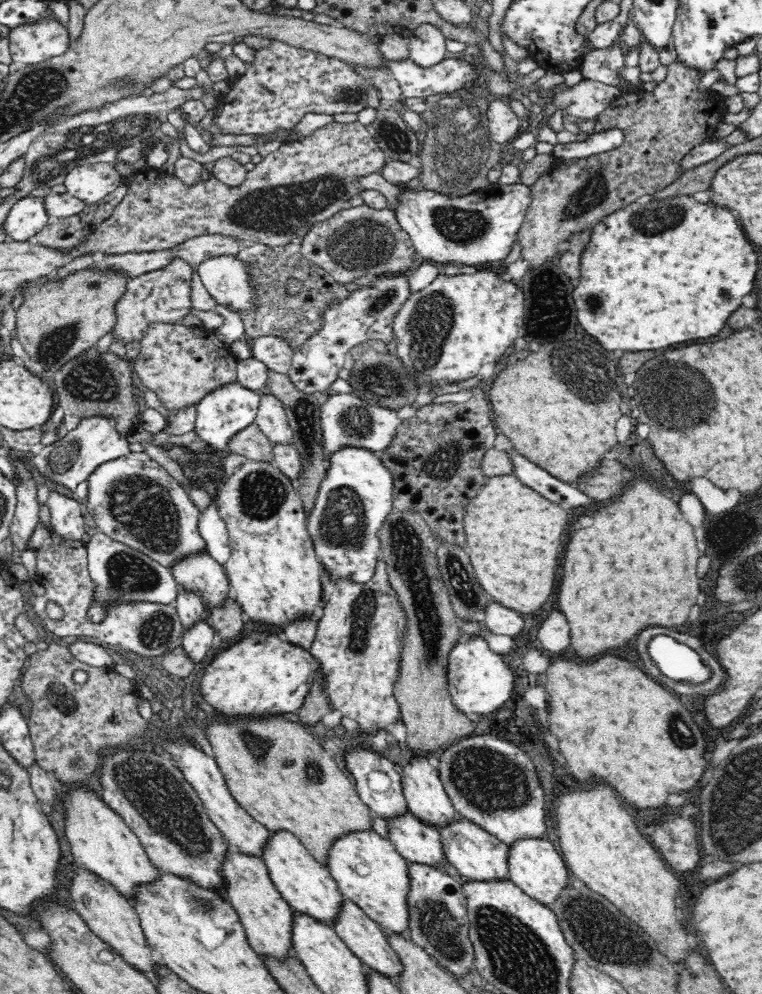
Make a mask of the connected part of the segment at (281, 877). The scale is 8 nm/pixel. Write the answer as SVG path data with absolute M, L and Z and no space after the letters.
M288 830L270 833L263 846L263 861L274 887L293 911L308 914L317 921L333 926L335 916L341 911L344 896L326 866L320 864L308 849L302 846L296 835Z

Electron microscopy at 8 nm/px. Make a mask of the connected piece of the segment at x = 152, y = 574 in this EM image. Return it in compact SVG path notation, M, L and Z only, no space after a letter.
M100 530L90 537L86 546L88 572L92 577L92 582L96 585L94 600L86 612L90 621L99 623L105 619L105 610L112 603L142 601L175 604L179 584L168 567L164 567L148 555L108 537Z

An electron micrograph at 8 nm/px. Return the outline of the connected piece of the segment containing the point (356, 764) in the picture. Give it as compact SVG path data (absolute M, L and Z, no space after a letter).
M350 744L346 746L346 753L344 753L344 762L346 769L350 770L352 777L356 780L356 791L361 801L369 806L369 809L378 817L385 820L394 820L408 810L405 796L403 795L404 787L402 787L401 776L394 770L394 764L384 758L382 754L371 750L370 747L362 746L362 744Z

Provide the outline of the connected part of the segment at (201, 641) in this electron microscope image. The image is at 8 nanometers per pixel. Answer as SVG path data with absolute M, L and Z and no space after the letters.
M206 617L184 631L181 646L194 664L202 662L204 656L210 652L210 648L214 646L214 634L216 630L208 623Z

